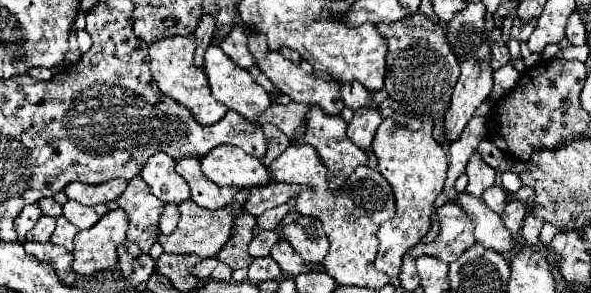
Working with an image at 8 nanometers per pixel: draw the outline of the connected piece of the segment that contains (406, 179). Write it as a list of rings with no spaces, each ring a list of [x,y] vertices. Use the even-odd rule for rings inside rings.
[[[388,117],[376,131],[372,151],[378,157],[378,171],[390,183],[396,199],[396,215],[382,223],[378,229],[380,249],[376,257],[376,269],[388,277],[398,277],[402,267],[402,257],[408,249],[418,245],[430,231],[430,217],[434,211],[434,201],[444,189],[448,159],[442,145],[432,137],[432,119],[424,117],[420,131],[410,131],[408,127],[394,127]]]

